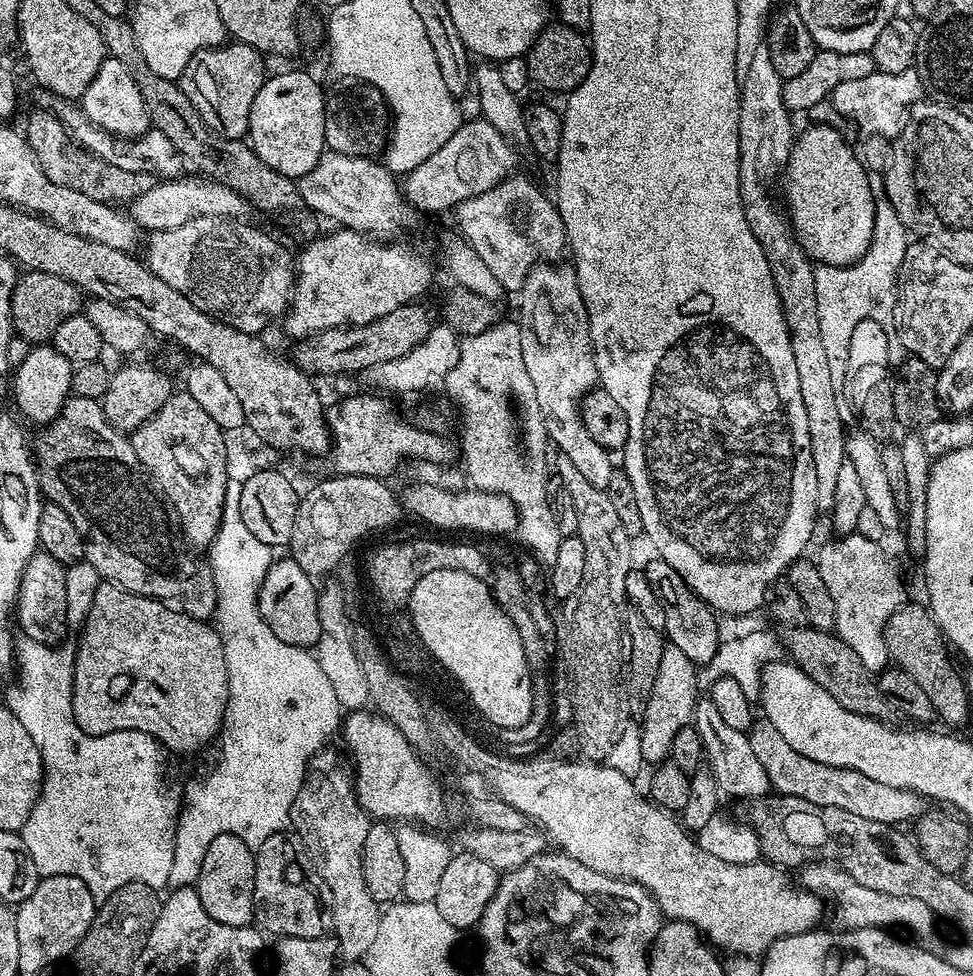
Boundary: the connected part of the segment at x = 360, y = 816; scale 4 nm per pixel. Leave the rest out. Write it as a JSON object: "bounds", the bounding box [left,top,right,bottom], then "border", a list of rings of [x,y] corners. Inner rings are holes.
{"bounds":[291,750,381,958],"border":[[[329,750],[321,751],[312,757],[310,767],[307,769],[304,784],[298,790],[298,796],[292,803],[291,827],[295,835],[299,836],[303,851],[306,853],[319,883],[328,887],[328,896],[332,899],[330,904],[330,928],[334,933],[341,953],[348,958],[360,958],[368,951],[374,942],[374,934],[378,934],[378,922],[381,909],[370,898],[370,890],[366,890],[366,878],[362,878],[362,845],[366,842],[366,830],[370,817],[360,807],[354,787],[354,776],[340,765],[340,760]]]}

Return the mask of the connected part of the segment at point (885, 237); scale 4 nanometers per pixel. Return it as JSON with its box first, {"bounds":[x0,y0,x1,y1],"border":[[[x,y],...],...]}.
{"bounds":[814,202,910,352],"border":[[[884,202],[876,210],[876,233],[872,246],[858,262],[839,268],[833,264],[821,264],[814,271],[814,286],[818,294],[818,326],[822,326],[822,343],[826,352],[844,352],[844,344],[850,344],[853,331],[863,319],[874,319],[882,324],[886,316],[894,314],[896,305],[896,271],[902,266],[902,258],[910,243],[909,233],[898,218],[894,206]]]}

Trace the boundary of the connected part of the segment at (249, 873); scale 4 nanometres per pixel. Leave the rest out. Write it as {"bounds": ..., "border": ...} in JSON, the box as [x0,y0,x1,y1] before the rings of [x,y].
{"bounds":[195,834,256,927],"border":[[[218,834],[214,842],[206,850],[206,858],[202,858],[202,870],[195,882],[195,890],[202,902],[202,910],[214,918],[214,922],[222,922],[222,926],[249,927],[254,917],[254,866],[256,854],[253,849],[242,842],[234,834]]]}

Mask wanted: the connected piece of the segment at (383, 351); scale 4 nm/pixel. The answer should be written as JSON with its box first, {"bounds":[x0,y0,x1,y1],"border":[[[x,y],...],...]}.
{"bounds":[294,302,437,378],"border":[[[413,302],[398,306],[398,310],[390,310],[390,314],[382,314],[382,318],[369,324],[322,330],[314,336],[304,337],[295,345],[294,363],[297,368],[316,378],[332,378],[337,374],[353,374],[352,372],[365,373],[369,368],[400,358],[402,354],[414,350],[414,346],[418,346],[418,342],[422,342],[437,323],[437,313],[433,309],[432,312],[424,302]]]}

